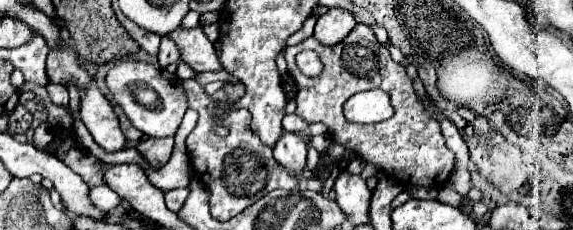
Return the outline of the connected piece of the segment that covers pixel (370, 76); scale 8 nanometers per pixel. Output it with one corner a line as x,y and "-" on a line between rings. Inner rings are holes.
355,25
353,31
333,47
325,47
317,43
317,39
309,37
295,47
287,47
285,59
289,65
289,73
295,77
299,87
299,93
295,97
295,113
303,121
327,125
327,133
335,143
343,145
349,151
355,151
363,161
373,163
377,169
381,169
389,177
399,179
401,183
421,187
443,187
449,181
455,165
455,155
451,149
447,149
439,123
429,115
423,103
419,103
411,79
405,73
405,67
389,57
387,47
379,45
371,27
-
305,49
311,49
319,55
323,63
321,75
307,77
295,65
297,53
-
367,89
383,89
391,95
391,105
395,109
393,117
373,125
349,123
343,115
343,103
355,93

